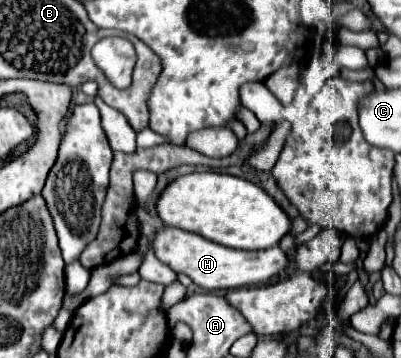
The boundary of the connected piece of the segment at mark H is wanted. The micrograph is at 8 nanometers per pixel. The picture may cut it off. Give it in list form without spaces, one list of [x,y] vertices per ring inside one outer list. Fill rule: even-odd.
[[[162,227],[152,237],[154,255],[168,265],[174,273],[188,275],[204,291],[228,291],[238,287],[254,287],[270,281],[280,275],[290,263],[288,255],[280,247],[270,247],[262,251],[240,251],[228,249],[218,243],[212,243],[196,233],[186,233],[174,227]]]

